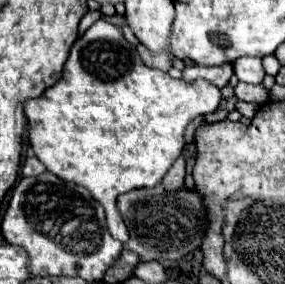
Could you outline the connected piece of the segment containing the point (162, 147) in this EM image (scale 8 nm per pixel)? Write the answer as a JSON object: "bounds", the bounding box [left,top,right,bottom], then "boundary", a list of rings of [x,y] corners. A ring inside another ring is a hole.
{"bounds":[23,20,221,242],"boundary":[[[97,20],[81,38],[71,46],[71,54],[63,66],[63,74],[55,86],[47,88],[41,96],[23,104],[27,116],[29,144],[43,166],[65,182],[75,182],[87,188],[97,202],[103,204],[106,227],[120,242],[129,240],[129,233],[116,206],[119,194],[135,188],[151,188],[163,180],[175,158],[185,148],[185,128],[199,114],[213,112],[221,102],[221,90],[207,80],[175,80],[167,72],[147,68],[133,44],[129,44],[121,28]]]}

